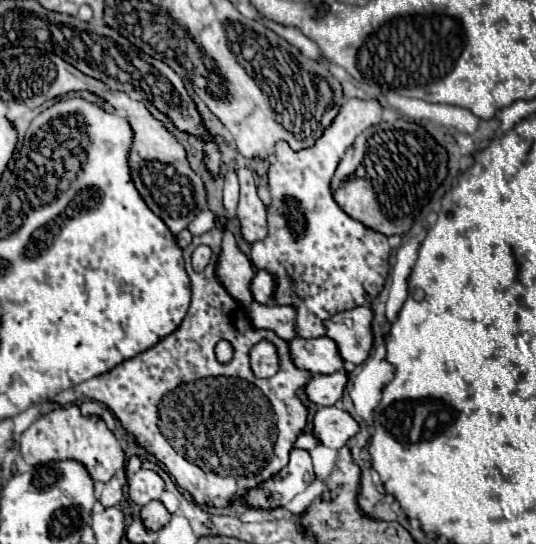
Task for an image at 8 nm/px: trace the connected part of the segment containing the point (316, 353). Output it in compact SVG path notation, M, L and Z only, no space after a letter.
M321 336L321 338L295 338L289 342L291 346L291 356L293 356L293 362L299 366L299 368L305 368L313 374L333 374L337 370L343 368L343 358L339 358L339 350L335 346L335 342L327 336Z

